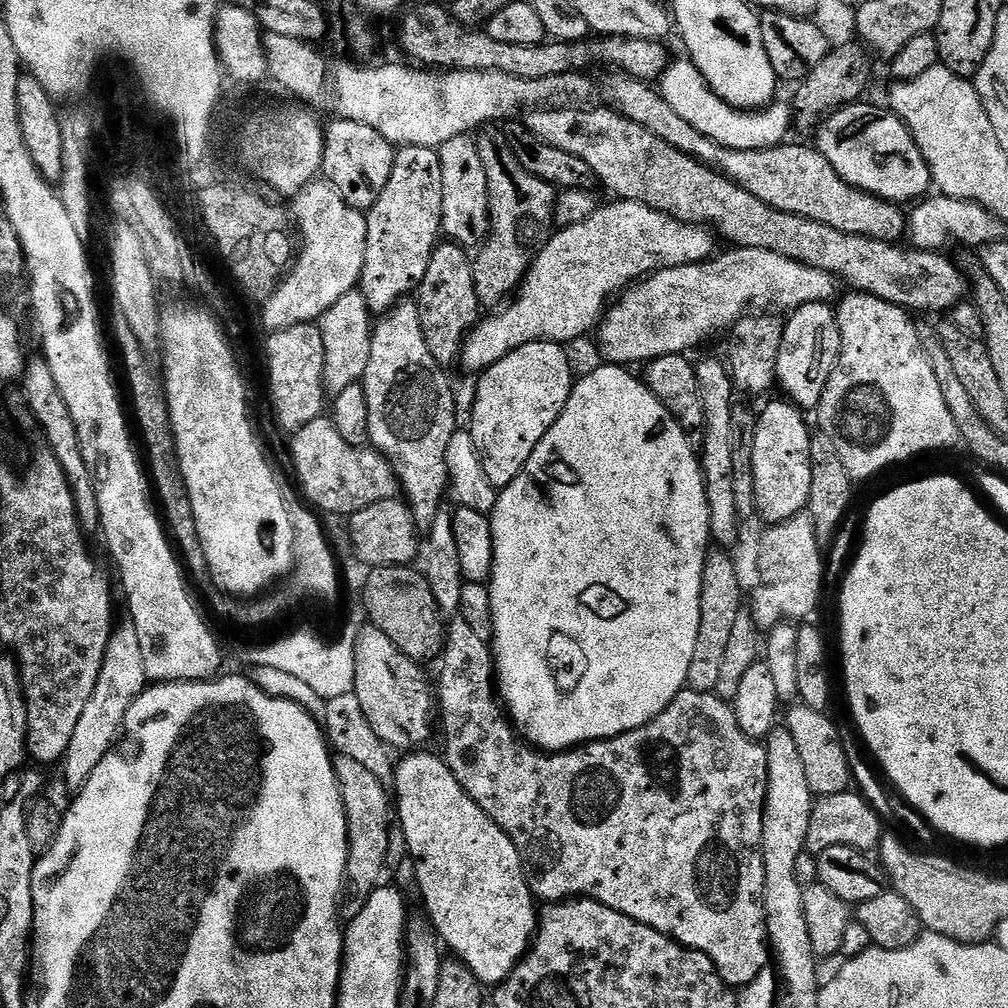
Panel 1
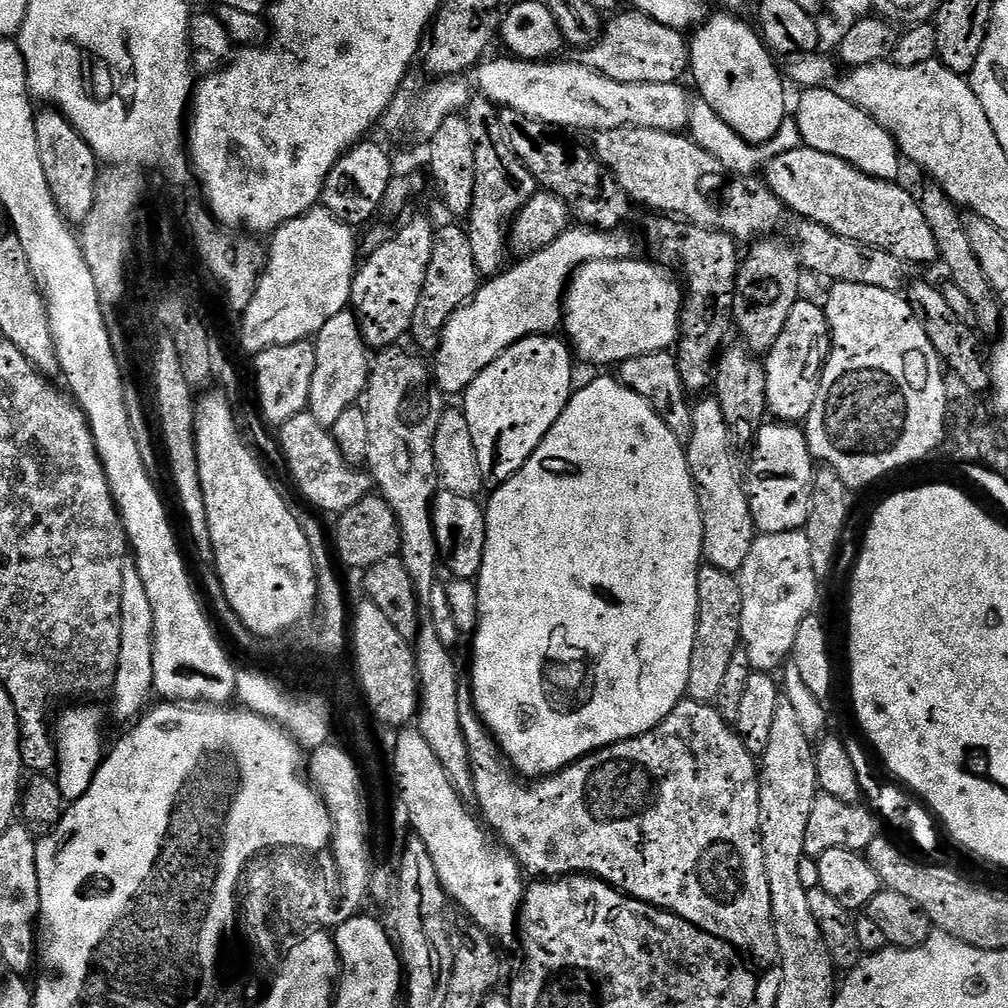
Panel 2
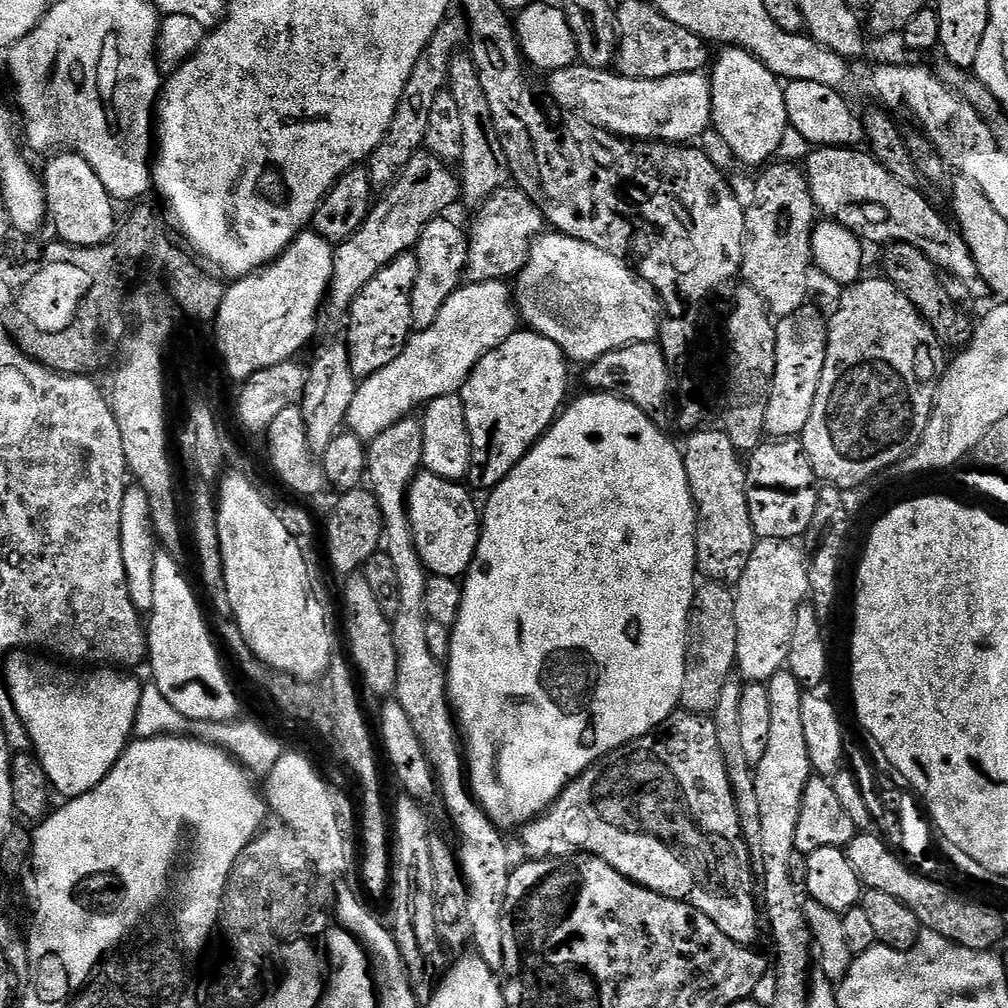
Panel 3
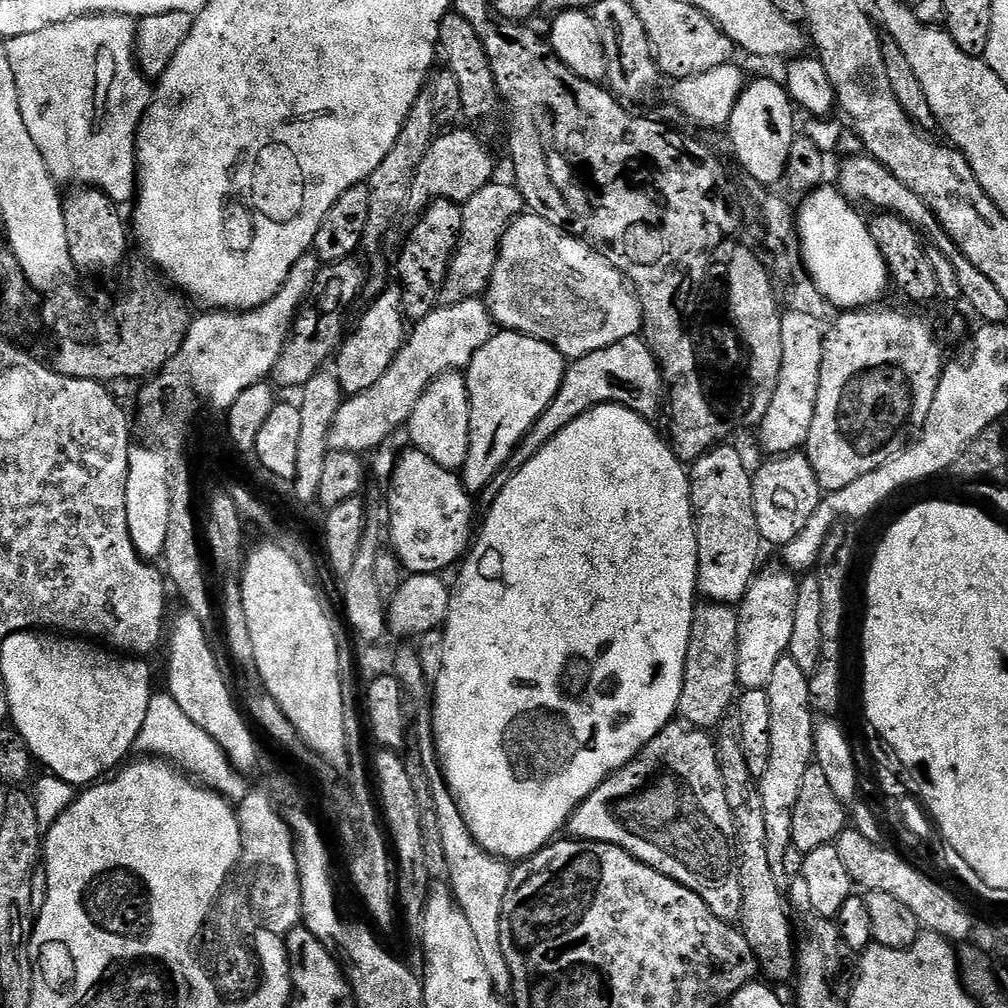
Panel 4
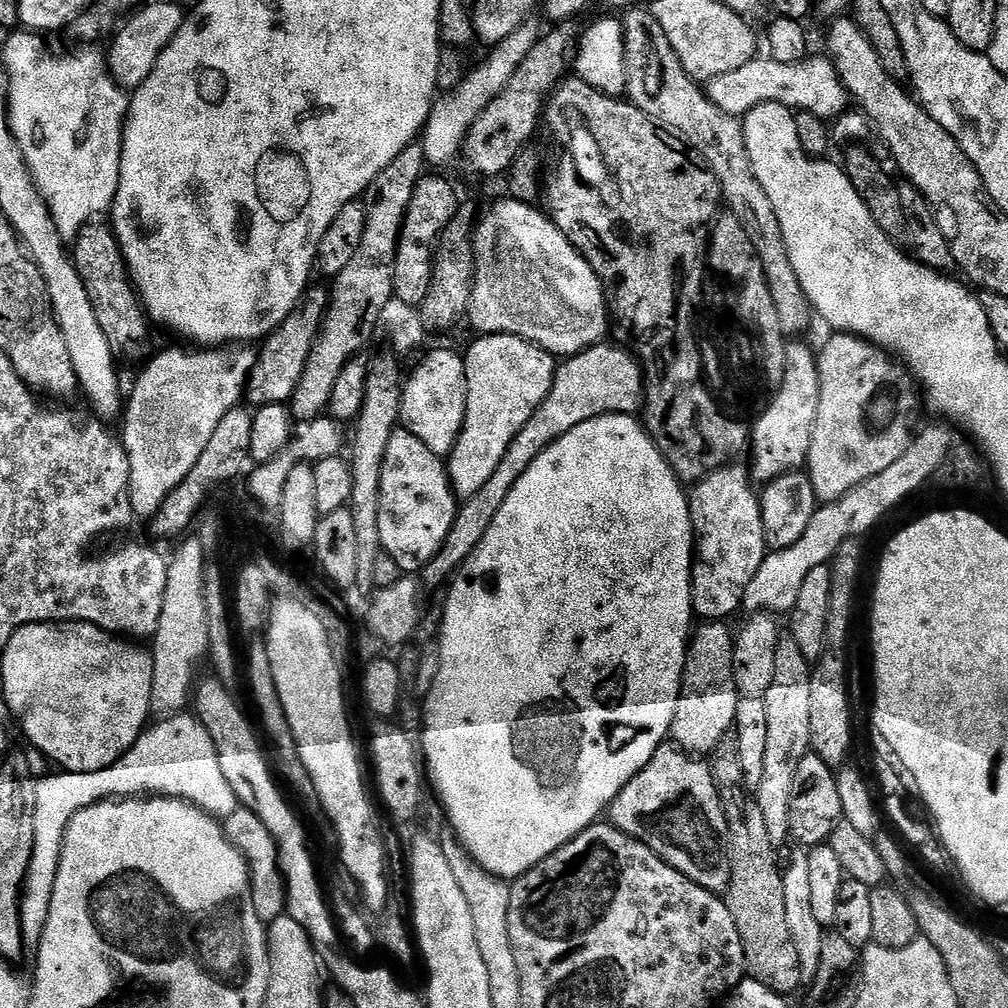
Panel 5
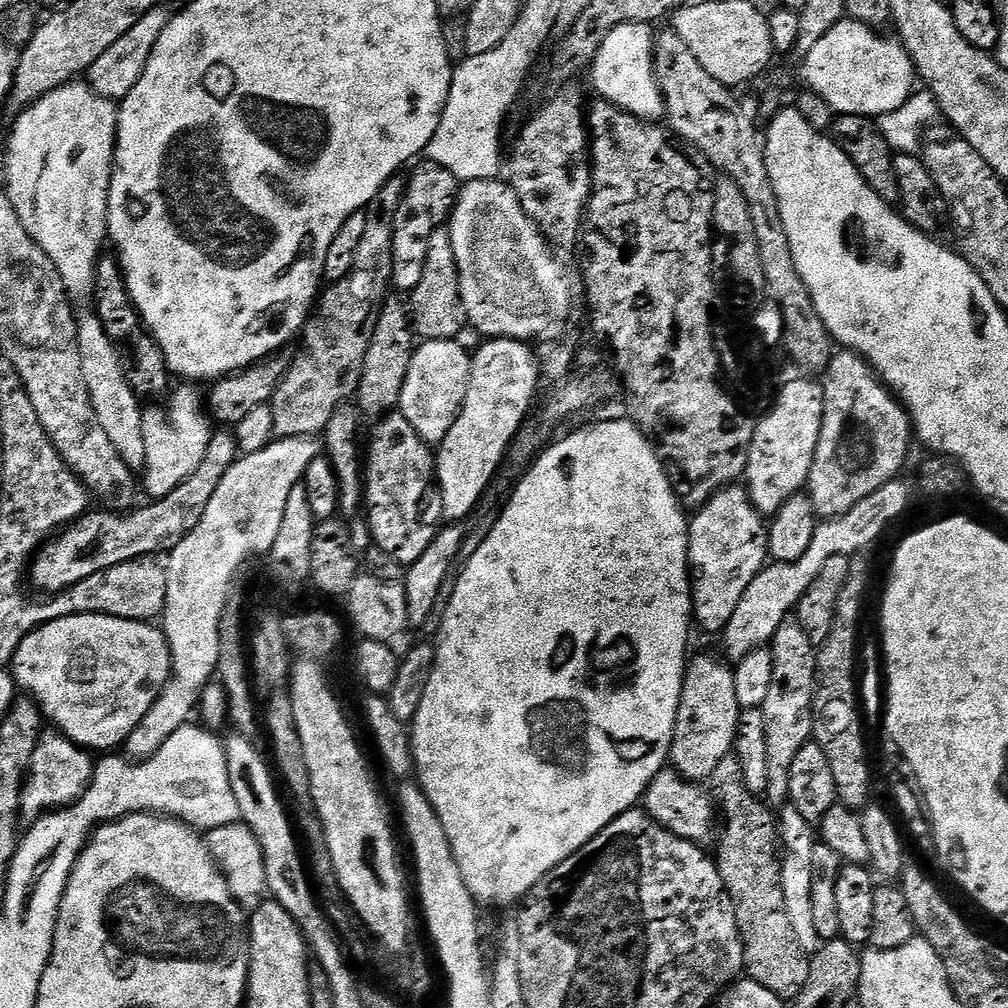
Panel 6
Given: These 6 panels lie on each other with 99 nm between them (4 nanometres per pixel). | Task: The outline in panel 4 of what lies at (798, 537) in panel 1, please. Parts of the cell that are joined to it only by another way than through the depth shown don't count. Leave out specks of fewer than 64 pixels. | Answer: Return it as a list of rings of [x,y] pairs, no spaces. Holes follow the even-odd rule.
[[[761,571],[753,580],[748,592],[738,605],[738,674],[736,675],[739,687],[767,689],[771,676],[774,675],[774,666],[778,658],[786,655],[790,646],[790,634],[794,630],[794,602],[796,601],[797,577],[791,571],[780,572]]]

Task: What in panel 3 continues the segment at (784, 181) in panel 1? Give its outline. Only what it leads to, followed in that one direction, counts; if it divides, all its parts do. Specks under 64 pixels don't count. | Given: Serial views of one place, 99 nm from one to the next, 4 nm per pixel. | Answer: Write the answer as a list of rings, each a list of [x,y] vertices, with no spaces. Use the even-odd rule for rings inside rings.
[[[817,147],[806,157],[806,175],[810,194],[817,209],[824,212],[829,221],[856,233],[861,241],[879,246],[893,242],[909,244],[926,254],[941,272],[952,275],[968,291],[973,301],[989,299],[990,293],[982,274],[978,274],[978,262],[970,254],[966,242],[951,223],[946,224],[936,213],[931,202],[912,184],[904,184],[894,178],[867,151],[856,152],[855,147]]]

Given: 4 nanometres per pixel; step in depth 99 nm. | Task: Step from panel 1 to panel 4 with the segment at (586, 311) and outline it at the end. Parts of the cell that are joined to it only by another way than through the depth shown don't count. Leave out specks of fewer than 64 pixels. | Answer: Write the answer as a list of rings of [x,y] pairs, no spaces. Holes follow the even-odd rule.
[[[480,298],[438,306],[413,328],[416,329],[407,333],[402,350],[390,370],[386,370],[370,390],[349,395],[340,405],[328,434],[331,451],[365,454],[378,447],[387,436],[395,434],[396,428],[403,429],[407,425],[410,414],[414,414],[414,406],[418,406],[418,398],[422,398],[424,391],[439,376],[467,369],[474,354],[482,350],[494,335],[492,311]]]

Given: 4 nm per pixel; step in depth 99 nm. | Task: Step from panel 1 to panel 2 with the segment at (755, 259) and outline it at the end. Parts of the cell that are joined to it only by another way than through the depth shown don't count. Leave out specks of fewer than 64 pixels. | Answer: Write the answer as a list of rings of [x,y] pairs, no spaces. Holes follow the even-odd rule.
[[[636,259],[595,260],[581,264],[572,274],[562,297],[562,332],[565,332],[563,335],[573,353],[588,364],[619,366],[625,360],[638,358],[642,354],[667,352],[679,341],[680,313],[686,307],[685,289],[671,284],[655,263],[647,264],[644,260]]]

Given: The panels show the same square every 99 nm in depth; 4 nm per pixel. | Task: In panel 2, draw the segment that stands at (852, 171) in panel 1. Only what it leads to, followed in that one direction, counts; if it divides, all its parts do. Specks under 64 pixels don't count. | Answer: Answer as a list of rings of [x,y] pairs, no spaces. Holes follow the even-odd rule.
[[[805,88],[799,94],[801,96],[796,104],[794,119],[803,147],[813,148],[822,154],[834,154],[834,158],[842,158],[879,180],[897,179],[902,165],[900,150],[892,135],[882,130],[882,126],[878,126],[870,114],[846,102],[846,98],[838,98],[838,94],[829,88]]]

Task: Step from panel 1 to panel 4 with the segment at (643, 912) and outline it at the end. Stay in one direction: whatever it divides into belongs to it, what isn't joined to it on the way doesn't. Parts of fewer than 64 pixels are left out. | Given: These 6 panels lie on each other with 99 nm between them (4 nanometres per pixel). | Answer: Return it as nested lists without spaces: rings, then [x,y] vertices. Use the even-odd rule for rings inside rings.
[[[684,722],[667,724],[629,764],[607,776],[575,808],[572,817],[568,819],[566,832],[577,840],[593,840],[618,846],[638,858],[638,862],[694,890],[694,894],[698,894],[698,898],[702,898],[702,902],[706,902],[706,906],[710,906],[718,918],[732,922],[739,917],[742,890],[740,870],[734,859],[738,852],[736,823],[730,802],[726,802],[726,790],[718,770],[716,741],[703,728],[693,728]]]

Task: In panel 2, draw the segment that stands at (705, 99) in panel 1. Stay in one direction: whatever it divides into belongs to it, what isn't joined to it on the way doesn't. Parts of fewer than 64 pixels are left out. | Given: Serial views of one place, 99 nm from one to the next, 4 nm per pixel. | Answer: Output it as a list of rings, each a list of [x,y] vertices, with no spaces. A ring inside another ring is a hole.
[[[697,99],[691,105],[687,131],[690,133],[691,139],[695,140],[698,146],[702,146],[702,150],[714,154],[714,158],[718,158],[718,162],[722,162],[722,166],[726,166],[726,170],[734,176],[755,176],[767,168],[768,163],[774,158],[799,148],[802,144],[800,131],[795,119],[792,118],[784,119],[782,126],[774,134],[774,138],[770,138],[765,144],[746,142],[746,138],[742,138],[734,130],[730,130],[730,126],[726,126],[726,122],[722,122],[722,118],[718,114],[714,114],[711,106],[702,99]]]

